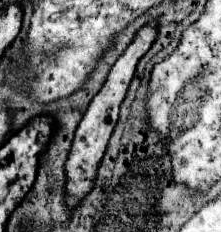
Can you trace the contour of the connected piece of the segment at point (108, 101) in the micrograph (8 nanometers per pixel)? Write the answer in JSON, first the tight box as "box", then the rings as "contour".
{"box":[66,24,156,208],"contour":[[[148,24],[140,30],[140,34],[136,34],[134,42],[126,48],[126,52],[118,58],[118,62],[114,64],[114,68],[110,70],[108,74],[108,80],[106,84],[102,86],[102,90],[98,92],[98,96],[94,96],[94,100],[90,102],[82,122],[78,124],[78,130],[76,130],[76,136],[74,136],[74,142],[72,142],[72,150],[68,154],[68,160],[66,160],[66,206],[70,208],[76,208],[82,198],[86,198],[86,194],[92,190],[94,186],[94,180],[96,180],[96,170],[98,170],[98,162],[102,160],[104,152],[106,152],[106,144],[108,144],[108,138],[118,122],[118,112],[120,112],[120,104],[126,96],[126,90],[130,86],[130,80],[134,76],[134,70],[136,70],[136,64],[138,60],[148,52],[148,48],[152,46],[156,38],[156,26],[154,24]]]}

